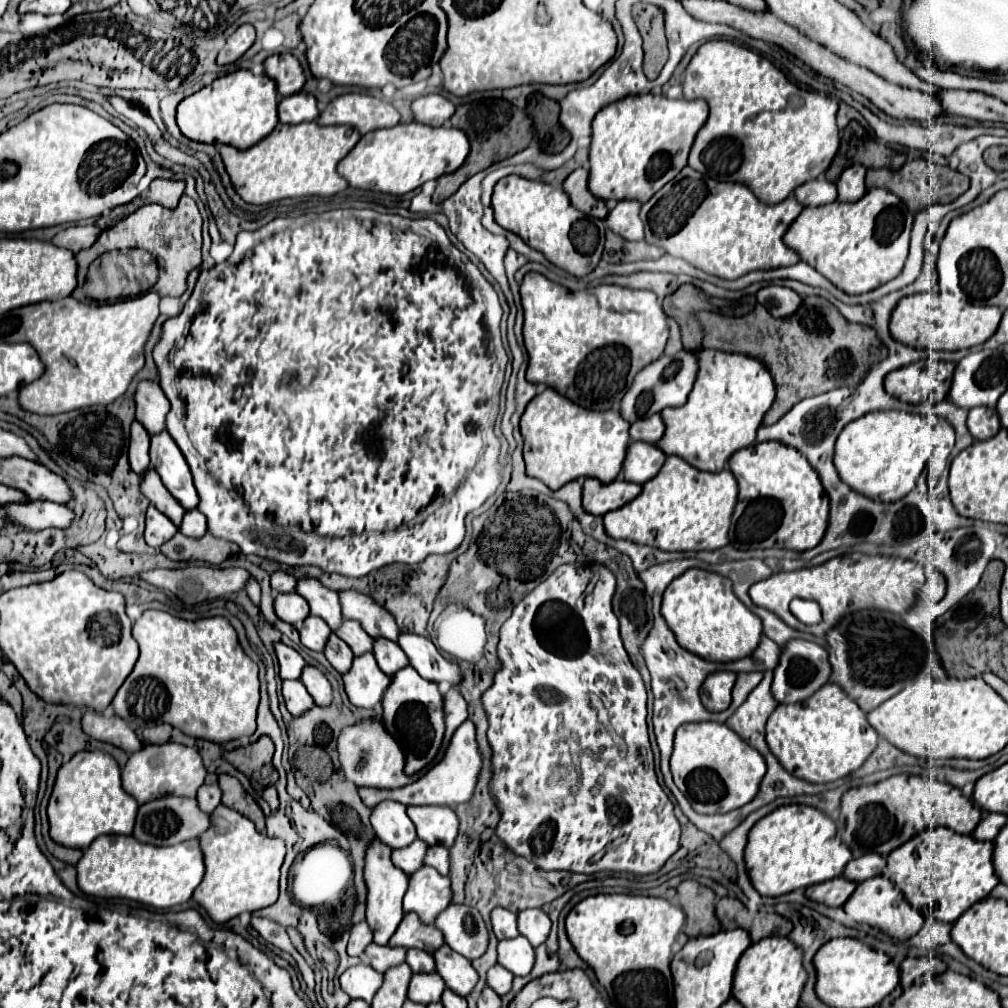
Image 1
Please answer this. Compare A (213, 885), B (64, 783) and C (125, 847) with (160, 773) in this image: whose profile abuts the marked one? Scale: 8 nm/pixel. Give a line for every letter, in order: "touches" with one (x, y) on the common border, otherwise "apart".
A: apart
B: touches (126, 791)
C: apart

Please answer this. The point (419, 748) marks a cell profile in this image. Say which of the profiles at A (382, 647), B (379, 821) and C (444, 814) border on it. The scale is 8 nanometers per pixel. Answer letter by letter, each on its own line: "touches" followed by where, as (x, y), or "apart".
A: touches (399, 669)
B: apart
C: apart

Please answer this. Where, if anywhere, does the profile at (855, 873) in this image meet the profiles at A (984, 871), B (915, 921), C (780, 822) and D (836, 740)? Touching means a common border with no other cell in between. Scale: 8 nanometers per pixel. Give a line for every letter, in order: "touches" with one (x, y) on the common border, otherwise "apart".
A: touches (884, 865)
B: touches (869, 878)
C: touches (845, 866)
D: apart

